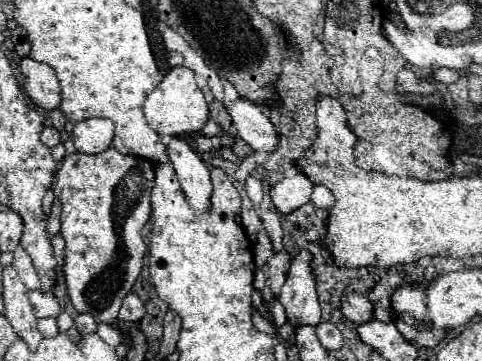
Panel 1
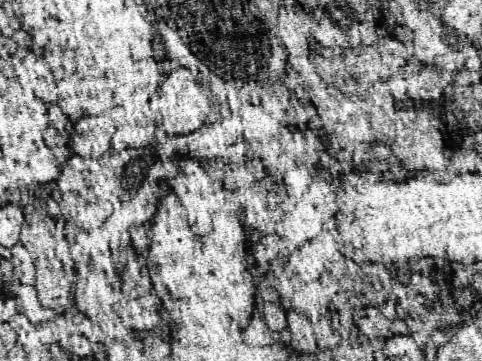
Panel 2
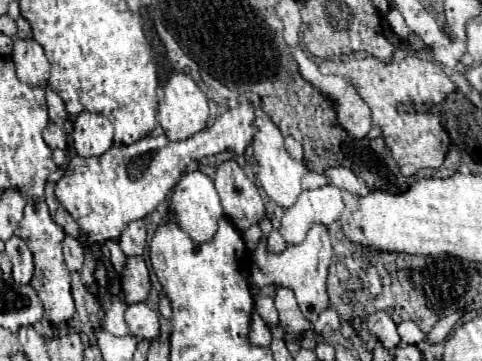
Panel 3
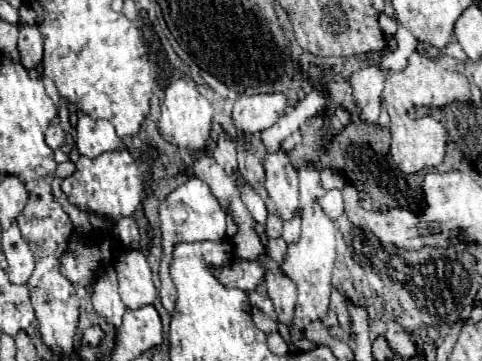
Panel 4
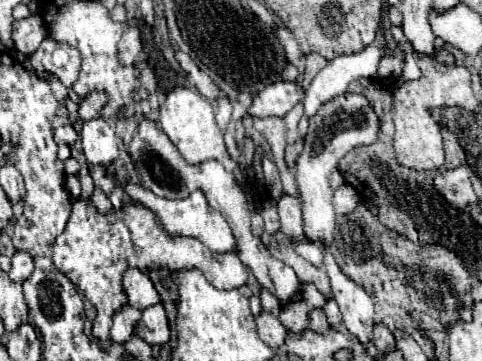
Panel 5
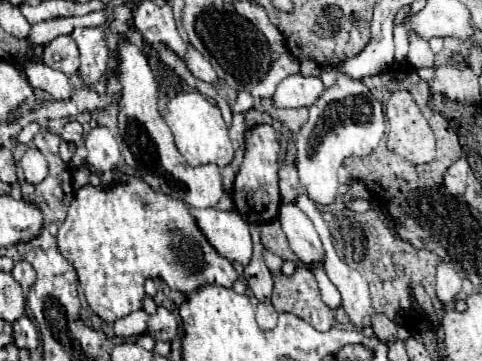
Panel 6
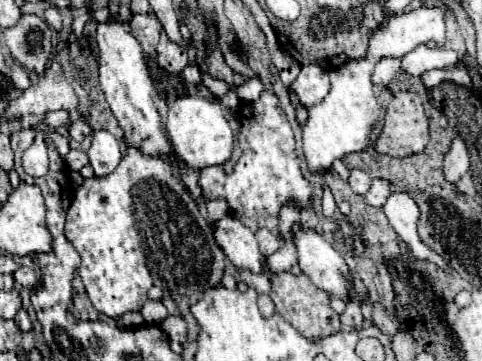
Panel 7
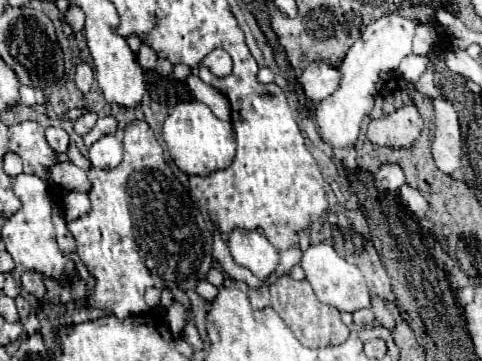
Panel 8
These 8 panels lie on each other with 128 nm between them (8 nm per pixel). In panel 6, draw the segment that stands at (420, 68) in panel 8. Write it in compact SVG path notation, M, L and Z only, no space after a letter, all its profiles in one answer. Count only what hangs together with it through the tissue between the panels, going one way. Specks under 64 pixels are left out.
M412 32L410 36L410 52L408 52L408 62L414 68L422 68L422 66L434 66L434 54L428 46L428 40L420 38L418 34Z

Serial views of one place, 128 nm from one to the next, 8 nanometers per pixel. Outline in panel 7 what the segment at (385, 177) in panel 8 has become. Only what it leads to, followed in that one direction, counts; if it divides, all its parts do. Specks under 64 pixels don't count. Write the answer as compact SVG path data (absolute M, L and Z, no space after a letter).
M376 178L376 180L372 180L372 188L368 190L368 194L364 198L366 198L368 206L384 206L384 202L388 200L390 194L392 194L390 184L386 180Z

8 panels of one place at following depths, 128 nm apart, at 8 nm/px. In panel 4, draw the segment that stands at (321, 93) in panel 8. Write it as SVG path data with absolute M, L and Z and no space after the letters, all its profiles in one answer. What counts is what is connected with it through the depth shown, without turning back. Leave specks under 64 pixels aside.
M256 94L256 96L240 96L232 110L232 120L238 132L244 136L252 136L254 132L268 130L276 120L286 112L286 98L282 94Z

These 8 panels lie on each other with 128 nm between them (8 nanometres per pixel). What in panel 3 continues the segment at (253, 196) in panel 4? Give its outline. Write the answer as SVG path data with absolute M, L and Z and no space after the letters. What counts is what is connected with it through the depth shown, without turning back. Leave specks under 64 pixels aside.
M264 218L260 222L260 228L264 232L264 238L260 240L256 252L252 254L252 274L250 274L250 288L252 292L260 290L262 284L276 284L280 288L290 288L296 294L298 306L304 312L304 316L314 322L318 318L318 314L322 310L328 308L328 294L326 294L326 274L328 274L328 266L330 266L330 258L332 258L332 244L330 244L330 236L328 236L328 228L318 224L316 228L312 228L306 236L306 240L302 244L296 246L288 246L282 254L270 254L266 250L266 237L273 230L273 226Z

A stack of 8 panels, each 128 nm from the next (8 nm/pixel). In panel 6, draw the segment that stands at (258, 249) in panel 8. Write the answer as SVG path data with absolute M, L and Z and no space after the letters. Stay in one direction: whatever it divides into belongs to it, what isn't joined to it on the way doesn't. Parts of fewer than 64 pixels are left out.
M190 208L200 232L210 246L224 258L240 264L248 264L252 258L252 240L248 222L238 212L224 212L218 208Z

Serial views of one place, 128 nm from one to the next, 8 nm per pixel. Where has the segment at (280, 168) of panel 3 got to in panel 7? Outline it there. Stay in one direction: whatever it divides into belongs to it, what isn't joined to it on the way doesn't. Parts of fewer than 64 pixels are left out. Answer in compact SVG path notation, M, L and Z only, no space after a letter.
M296 222L292 226L292 242L296 246L298 252L298 264L302 268L302 272L324 292L334 294L338 298L348 298L348 282L344 280L344 272L348 272L348 264L344 262L344 258L330 246L330 242L326 242L318 232L314 230L304 230L300 226L300 222Z

